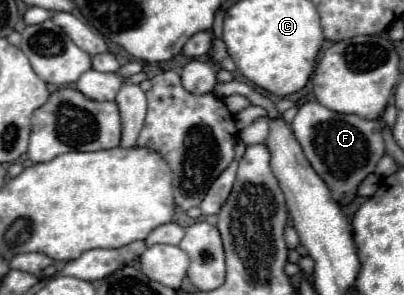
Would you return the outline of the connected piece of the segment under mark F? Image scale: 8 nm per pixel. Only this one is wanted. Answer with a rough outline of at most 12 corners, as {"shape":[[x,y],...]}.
{"shape":[[318,102],[290,124],[308,162],[348,202],[384,156],[384,124]]}

